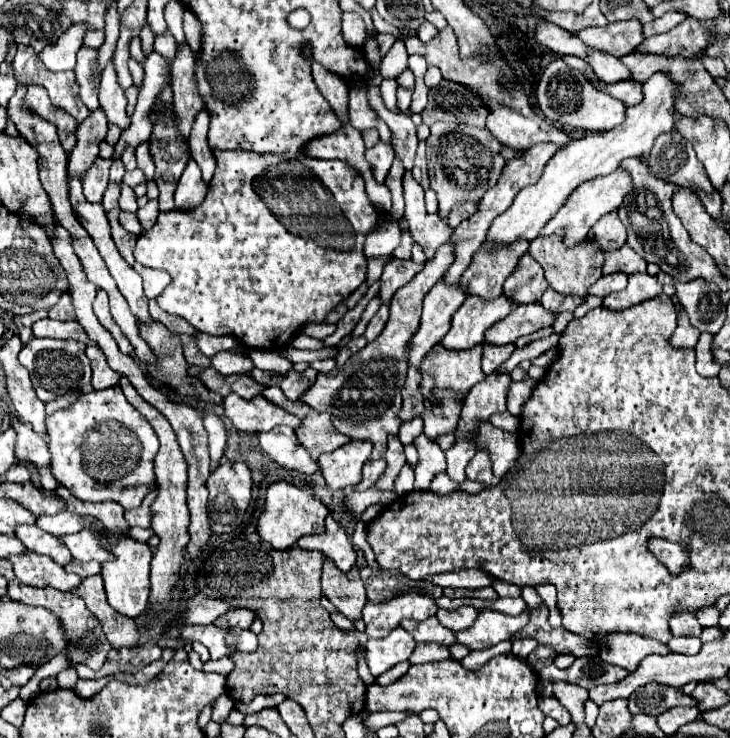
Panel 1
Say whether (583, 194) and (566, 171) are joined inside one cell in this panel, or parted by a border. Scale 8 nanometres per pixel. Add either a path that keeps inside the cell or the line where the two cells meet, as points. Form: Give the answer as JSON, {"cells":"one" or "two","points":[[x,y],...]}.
{"cells":"two","points":[[552,218],[564,206],[570,193],[578,185],[599,176],[609,175],[615,171]]}

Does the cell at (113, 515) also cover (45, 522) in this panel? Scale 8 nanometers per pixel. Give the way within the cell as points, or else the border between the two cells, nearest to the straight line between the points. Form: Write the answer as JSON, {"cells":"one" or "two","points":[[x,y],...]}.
{"cells":"two","points":[[66,509],[68,511],[74,512],[75,514],[95,517],[97,519],[97,522]]}

